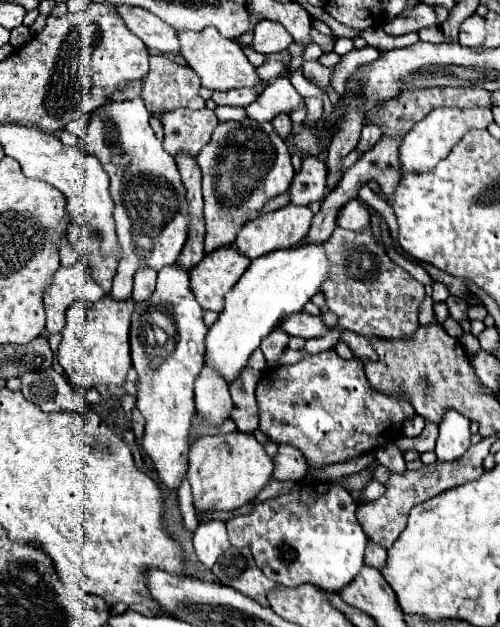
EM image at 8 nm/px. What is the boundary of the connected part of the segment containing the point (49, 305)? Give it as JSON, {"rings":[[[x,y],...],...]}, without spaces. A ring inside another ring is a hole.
{"rings":[[[77,261],[71,267],[59,267],[53,275],[51,289],[45,293],[45,311],[47,311],[47,333],[61,333],[65,327],[65,311],[77,301],[87,299],[97,303],[105,297],[99,285],[91,279],[89,265],[85,261]]]}

